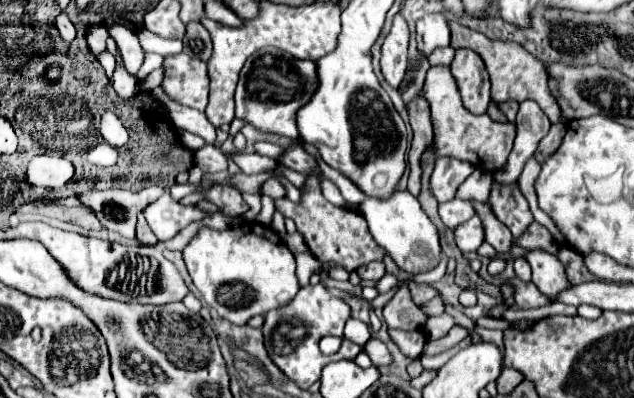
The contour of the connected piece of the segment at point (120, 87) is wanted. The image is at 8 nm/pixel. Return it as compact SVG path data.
M116 63L116 67L114 67L112 85L114 85L116 93L118 93L120 97L124 97L124 99L136 95L136 91L138 91L138 83L136 83L136 79L134 79L124 67L120 67L120 63Z

